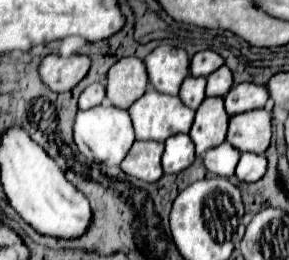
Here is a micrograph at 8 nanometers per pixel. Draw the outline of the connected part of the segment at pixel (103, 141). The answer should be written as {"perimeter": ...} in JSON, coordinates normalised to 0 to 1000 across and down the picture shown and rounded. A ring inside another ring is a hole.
{"perimeter":[[[349,400],[308,423],[273,423],[253,515],[260,515],[260,554],[273,562],[287,600],[301,600],[308,615],[370,631],[370,638],[412,638],[467,546],[467,508],[460,508],[446,431],[398,415],[384,400]]]}

